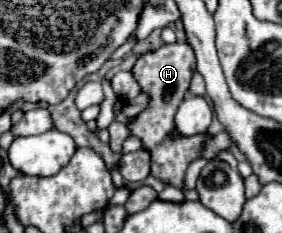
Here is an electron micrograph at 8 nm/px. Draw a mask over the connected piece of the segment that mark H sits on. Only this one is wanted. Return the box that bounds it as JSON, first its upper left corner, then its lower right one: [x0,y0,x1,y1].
[127,42,209,188]

